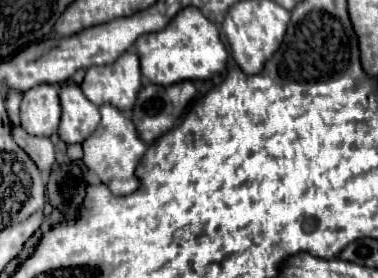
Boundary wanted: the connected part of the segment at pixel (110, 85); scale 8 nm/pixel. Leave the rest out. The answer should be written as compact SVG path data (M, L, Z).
M123 52L111 66L91 66L81 84L93 104L113 104L121 112L131 112L139 88L141 72L135 52Z

